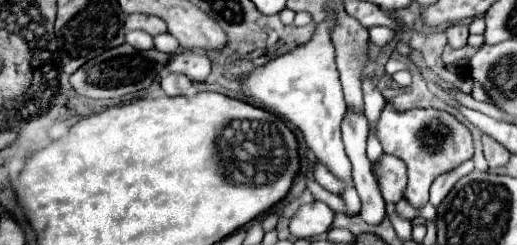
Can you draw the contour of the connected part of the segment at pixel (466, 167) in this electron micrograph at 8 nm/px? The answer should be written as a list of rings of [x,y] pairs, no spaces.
[[[472,160],[460,164],[458,168],[446,172],[446,174],[442,174],[442,176],[438,176],[438,178],[434,180],[432,188],[430,188],[430,202],[432,202],[434,206],[438,206],[438,204],[448,196],[448,192],[452,190],[452,186],[454,186],[462,176],[466,176],[470,170],[474,170]]]

